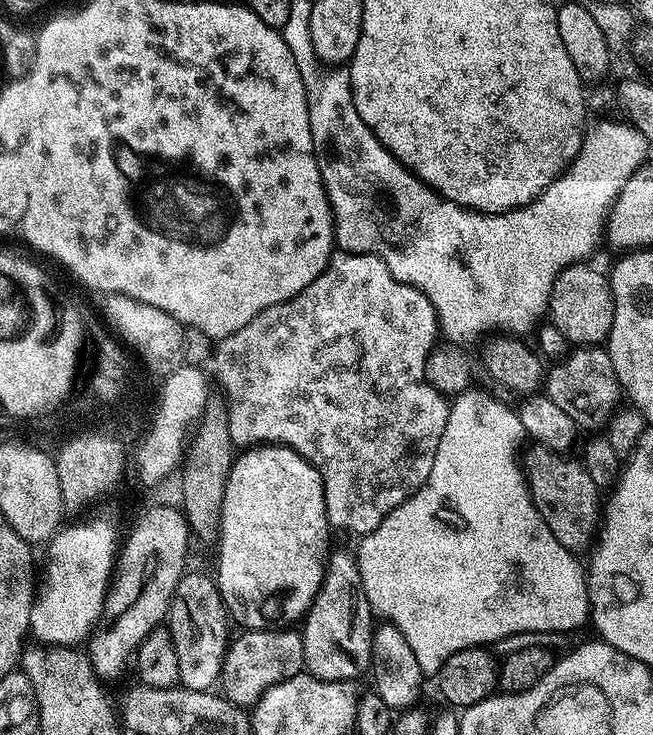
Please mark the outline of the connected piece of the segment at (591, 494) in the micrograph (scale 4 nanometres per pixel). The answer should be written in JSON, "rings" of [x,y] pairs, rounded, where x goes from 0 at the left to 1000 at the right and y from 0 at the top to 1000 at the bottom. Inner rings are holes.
{"rings":[[[815,607],[804,620],[801,616],[799,635],[818,688],[830,699],[836,716],[842,716],[842,727],[848,727],[870,751],[899,752],[908,744],[922,713],[922,667],[910,661],[887,624],[868,624],[873,624],[868,619]]]}

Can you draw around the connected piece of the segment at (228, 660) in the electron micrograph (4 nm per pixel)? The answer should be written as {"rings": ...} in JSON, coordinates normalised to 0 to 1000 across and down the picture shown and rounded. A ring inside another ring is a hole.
{"rings":[[[400,854],[374,857],[368,867],[351,875],[343,887],[343,899],[337,913],[337,931],[342,946],[355,958],[389,961],[426,928],[438,922],[450,922],[458,914],[467,913],[466,868],[453,857],[424,857]]]}

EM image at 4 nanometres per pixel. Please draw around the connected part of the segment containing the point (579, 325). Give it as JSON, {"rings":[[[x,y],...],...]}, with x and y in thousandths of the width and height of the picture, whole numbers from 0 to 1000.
{"rings":[[[890,356],[885,359],[874,359],[871,365],[864,365],[855,373],[855,378],[848,378],[848,389],[842,395],[842,411],[839,412],[838,429],[842,431],[842,439],[855,449],[861,449],[861,454],[867,454],[871,469],[876,471],[919,471],[930,464],[934,449],[940,444],[940,405],[937,404],[937,382],[930,374],[925,376],[913,365],[905,365],[905,358]]]}

